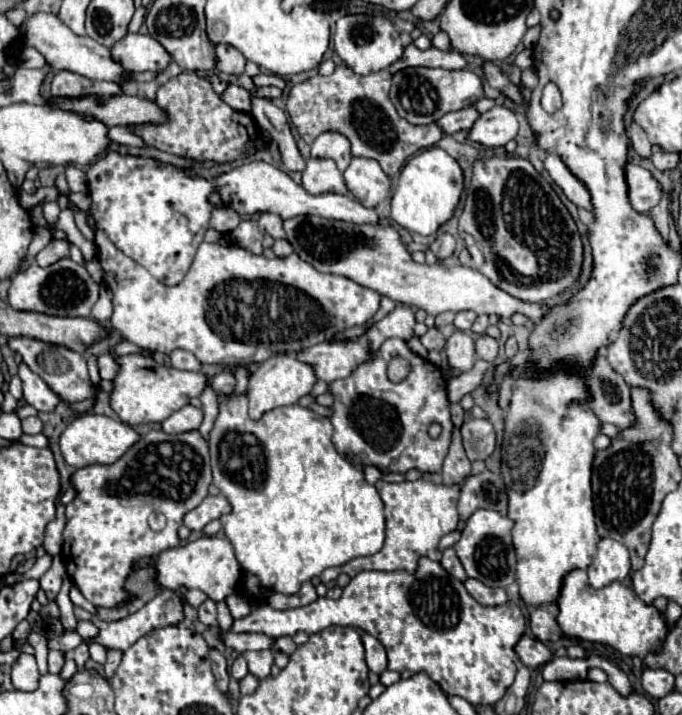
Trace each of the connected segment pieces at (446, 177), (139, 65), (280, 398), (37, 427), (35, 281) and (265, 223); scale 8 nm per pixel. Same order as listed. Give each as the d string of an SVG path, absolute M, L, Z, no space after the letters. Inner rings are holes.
M430 147L414 155L400 171L400 179L392 195L390 215L400 227L412 233L434 235L438 227L452 217L460 201L462 187L464 187L464 177L462 177L462 169L458 167L458 163L444 149Z
M128 33L126 41L118 41L112 47L112 59L128 71L152 73L162 73L170 63L166 49L154 37L140 33Z
M274 355L266 359L258 371L250 375L248 383L248 405L250 405L250 417L260 419L266 411L272 411L282 405L294 405L300 397L308 395L312 385L316 383L314 369L310 365L302 365L300 361L294 361L292 355Z
M26 417L22 419L22 429L26 435L36 435L42 431L42 421L40 417Z
M64 257L50 267L38 267L32 263L24 273L14 275L8 289L8 303L18 311L38 311L60 317L90 317L90 309L98 299L98 289L100 285L92 281L84 265Z
M262 213L258 219L258 225L262 229L262 233L268 233L272 239L284 239L284 227L282 227L282 219L276 213Z

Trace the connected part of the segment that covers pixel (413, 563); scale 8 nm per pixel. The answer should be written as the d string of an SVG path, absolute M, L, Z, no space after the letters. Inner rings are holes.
M424 479L418 481L404 481L404 483L384 483L378 481L374 485L386 509L386 541L384 547L368 557L356 557L340 567L330 567L320 575L322 583L336 579L340 573L354 577L360 571L408 571L414 573L418 567L420 557L430 557L432 561L440 561L438 541L456 529L458 525L458 485L434 485Z

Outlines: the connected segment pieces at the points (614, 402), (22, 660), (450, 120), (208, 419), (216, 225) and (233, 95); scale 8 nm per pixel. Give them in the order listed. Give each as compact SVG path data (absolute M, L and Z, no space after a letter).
M600 353L594 369L586 373L586 385L590 385L590 407L598 413L602 423L614 423L620 429L628 429L636 423L636 415L630 401L630 387Z
M20 653L20 657L12 665L12 685L14 685L14 689L34 691L38 687L38 679L40 679L40 673L38 673L34 655Z
M466 107L466 109L460 109L460 111L452 111L452 113L446 113L438 125L442 125L444 133L458 133L462 129L470 129L474 125L474 121L480 117L480 113L474 109L474 107Z
M210 387L210 389L204 389L200 401L202 401L202 409L204 409L204 421L202 421L198 431L208 441L208 435L210 435L210 431L214 427L216 417L218 417L218 397L216 397L214 389Z
M214 195L214 213L212 213L212 221L210 221L210 227L220 231L220 233L230 233L238 227L238 223L242 221L242 217L238 217L238 213L234 213L232 209L222 209L218 205L218 195Z
M228 83L228 87L224 89L224 93L220 95L220 99L230 105L232 109L236 111L250 111L250 91L246 91L244 87L240 85L234 85L234 83Z

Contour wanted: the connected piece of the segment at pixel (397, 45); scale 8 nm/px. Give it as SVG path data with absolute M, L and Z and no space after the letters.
M354 13L354 15L344 15L336 21L334 29L334 51L338 47L338 57L358 75L368 75L376 73L382 69L388 69L394 61L402 57L402 43L400 43L400 33L396 27L378 15L366 15L366 13Z

